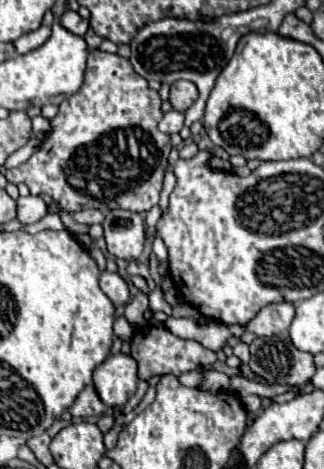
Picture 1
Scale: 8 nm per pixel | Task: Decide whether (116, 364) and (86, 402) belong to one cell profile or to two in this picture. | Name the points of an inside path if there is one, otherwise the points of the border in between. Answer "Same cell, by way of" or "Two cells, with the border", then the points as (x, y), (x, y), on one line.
Two cells, with the border (92, 384), (94, 384), (95, 391), (97, 392), (97, 395), (101, 398), (101, 401), (110, 410)

